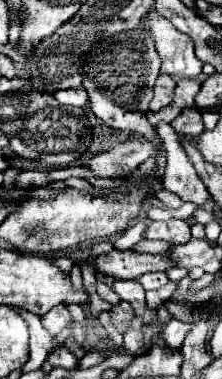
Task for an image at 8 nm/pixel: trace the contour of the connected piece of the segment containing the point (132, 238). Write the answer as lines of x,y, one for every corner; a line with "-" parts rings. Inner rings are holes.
148,218
134,222
120,238
116,238
114,248
118,248
118,250
130,250
136,242
140,242
140,238
144,238
144,230
146,230
144,226
148,226
148,224
150,224

